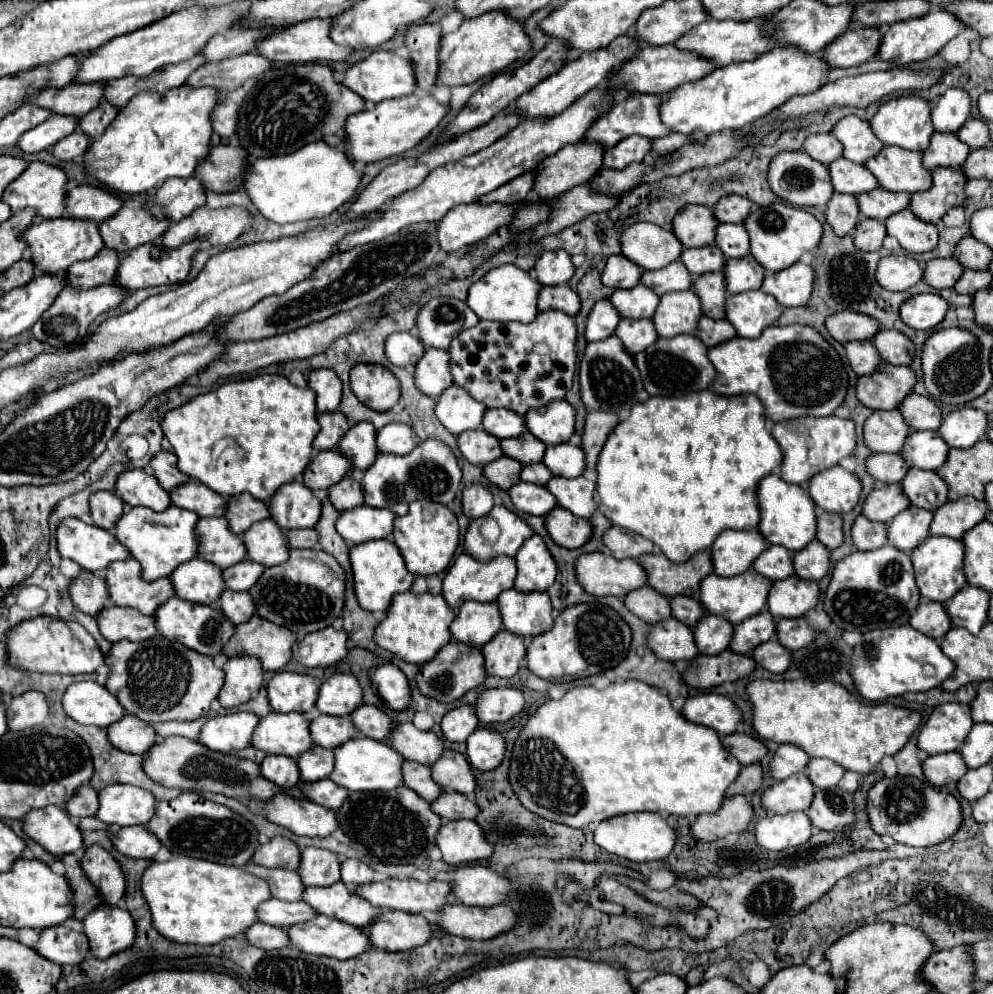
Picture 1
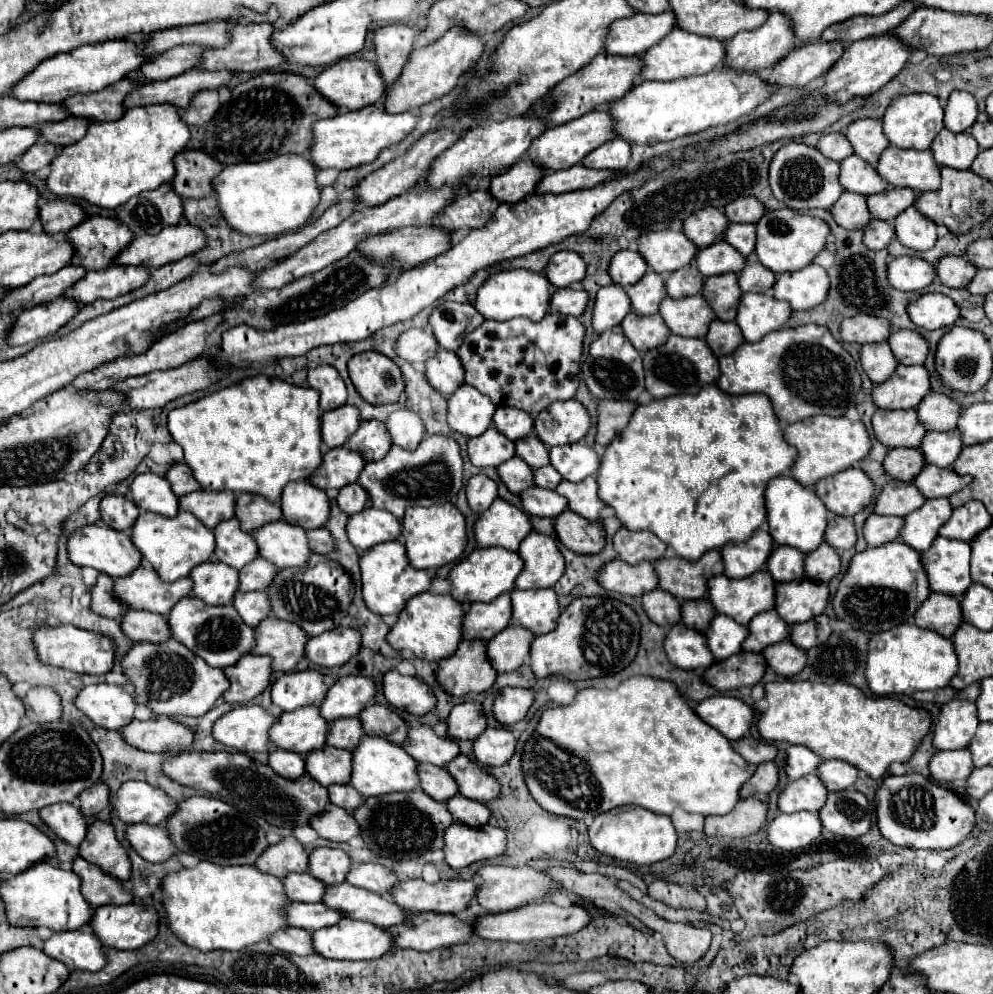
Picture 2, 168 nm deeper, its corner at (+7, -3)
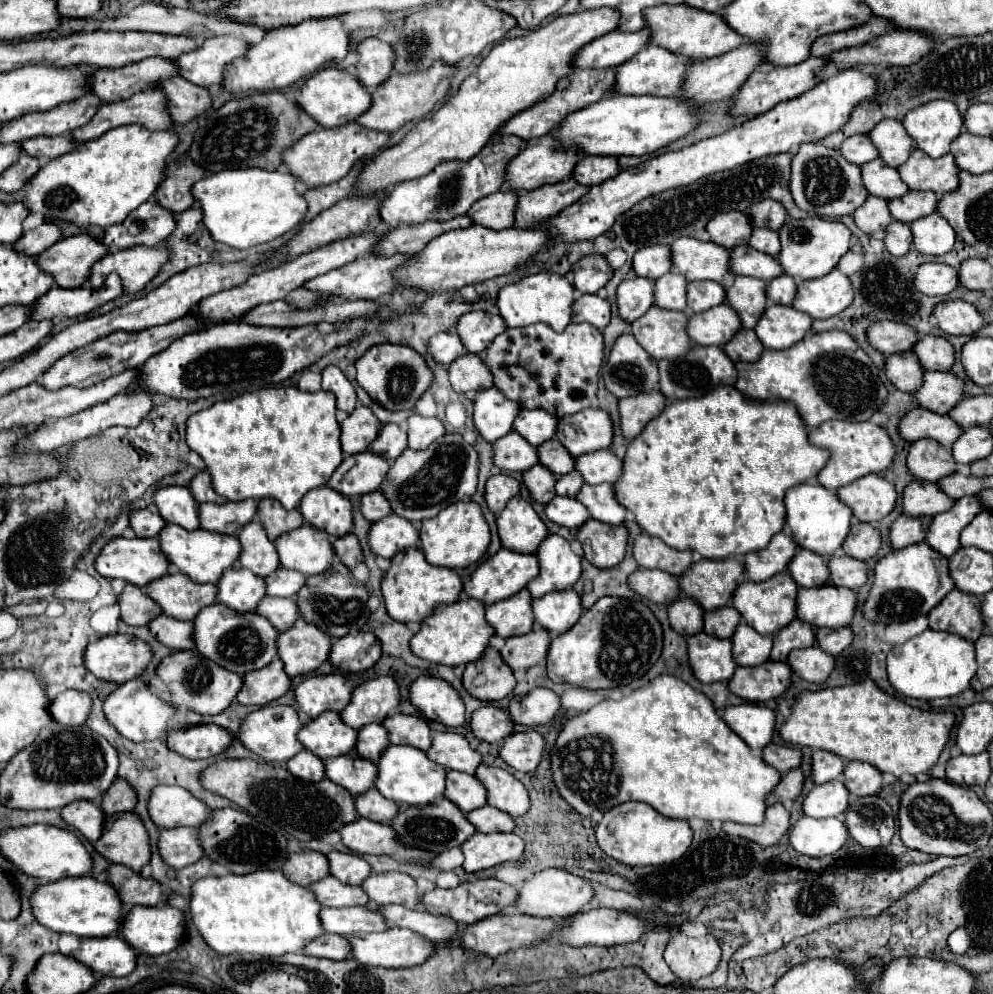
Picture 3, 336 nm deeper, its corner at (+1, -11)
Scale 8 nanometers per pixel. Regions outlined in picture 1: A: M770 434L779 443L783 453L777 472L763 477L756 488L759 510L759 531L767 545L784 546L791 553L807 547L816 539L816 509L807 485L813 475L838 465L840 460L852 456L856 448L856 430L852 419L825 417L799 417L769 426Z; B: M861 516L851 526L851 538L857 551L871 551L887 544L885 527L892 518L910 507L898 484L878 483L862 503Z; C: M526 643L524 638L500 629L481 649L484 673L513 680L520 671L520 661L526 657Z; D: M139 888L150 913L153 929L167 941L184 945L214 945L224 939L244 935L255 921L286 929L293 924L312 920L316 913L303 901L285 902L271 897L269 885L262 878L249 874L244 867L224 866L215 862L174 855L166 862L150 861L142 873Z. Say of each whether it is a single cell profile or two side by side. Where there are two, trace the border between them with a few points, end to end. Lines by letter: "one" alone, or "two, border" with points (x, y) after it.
A: two, border (777, 472), (788, 483), (797, 483), (806, 488)
B: two, border (861, 515), (870, 521), (882, 522), (885, 525)
C: one
D: two, border (271, 897), (264, 899), (255, 909), (257, 920)

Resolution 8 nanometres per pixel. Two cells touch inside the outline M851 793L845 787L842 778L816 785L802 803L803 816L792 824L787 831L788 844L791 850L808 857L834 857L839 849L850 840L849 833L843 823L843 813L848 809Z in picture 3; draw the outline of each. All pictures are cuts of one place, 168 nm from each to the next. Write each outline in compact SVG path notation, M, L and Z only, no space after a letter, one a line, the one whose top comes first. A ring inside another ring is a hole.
M842 778L816 785L802 803L802 814L816 819L842 817L848 809L851 793Z
M802 816L787 831L791 850L808 857L834 857L850 840L842 817L812 818Z

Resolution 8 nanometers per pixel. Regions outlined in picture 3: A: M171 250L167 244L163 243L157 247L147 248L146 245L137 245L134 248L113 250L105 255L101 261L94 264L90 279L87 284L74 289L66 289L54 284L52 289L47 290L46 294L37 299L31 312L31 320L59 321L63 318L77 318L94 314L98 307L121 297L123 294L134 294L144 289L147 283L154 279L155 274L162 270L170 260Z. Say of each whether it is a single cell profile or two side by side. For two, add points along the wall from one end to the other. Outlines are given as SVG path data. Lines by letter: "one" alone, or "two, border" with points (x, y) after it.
A: two, border (86, 284), (97, 288), (113, 271), (119, 277), (124, 293)

